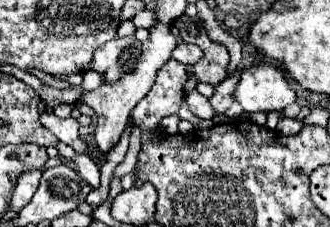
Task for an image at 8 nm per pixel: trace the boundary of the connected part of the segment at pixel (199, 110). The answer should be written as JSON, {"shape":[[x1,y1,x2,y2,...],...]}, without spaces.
{"shape":[[190,92,188,98,186,98,186,104,188,104,188,108,190,108,198,118,210,120,210,118,214,118,214,114,216,114,216,112,212,110,208,98,202,96,200,92]]}

